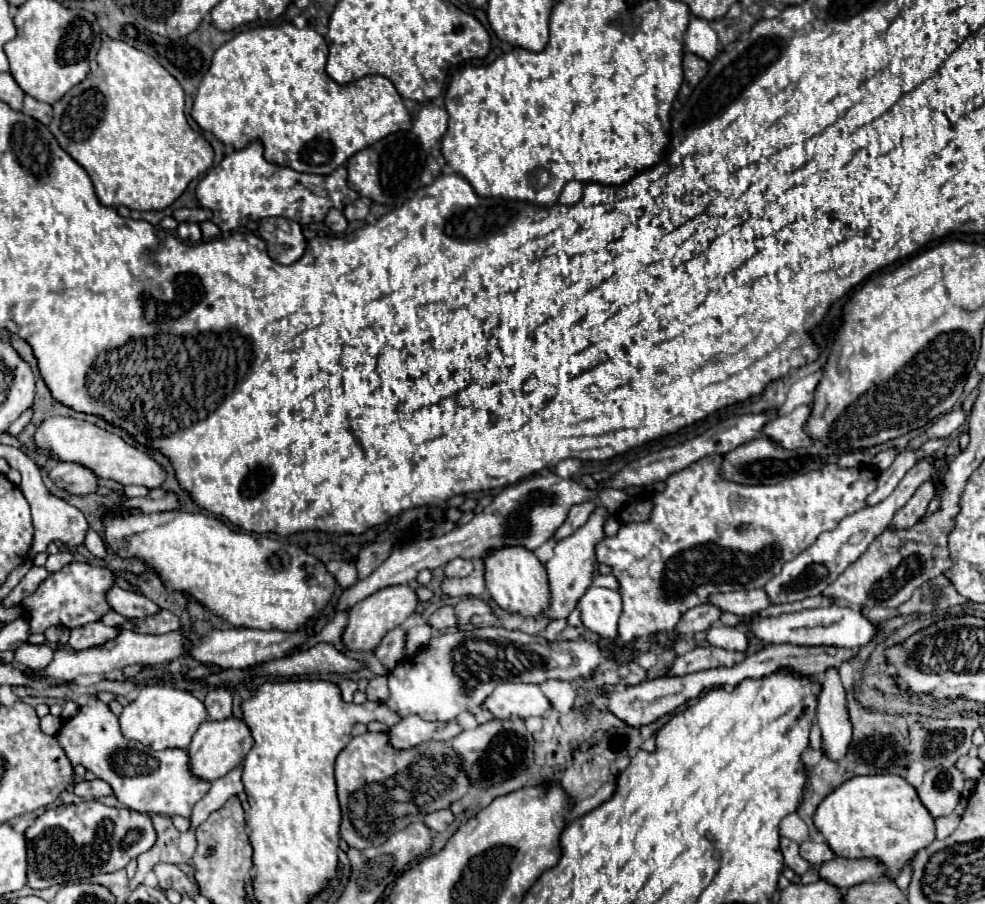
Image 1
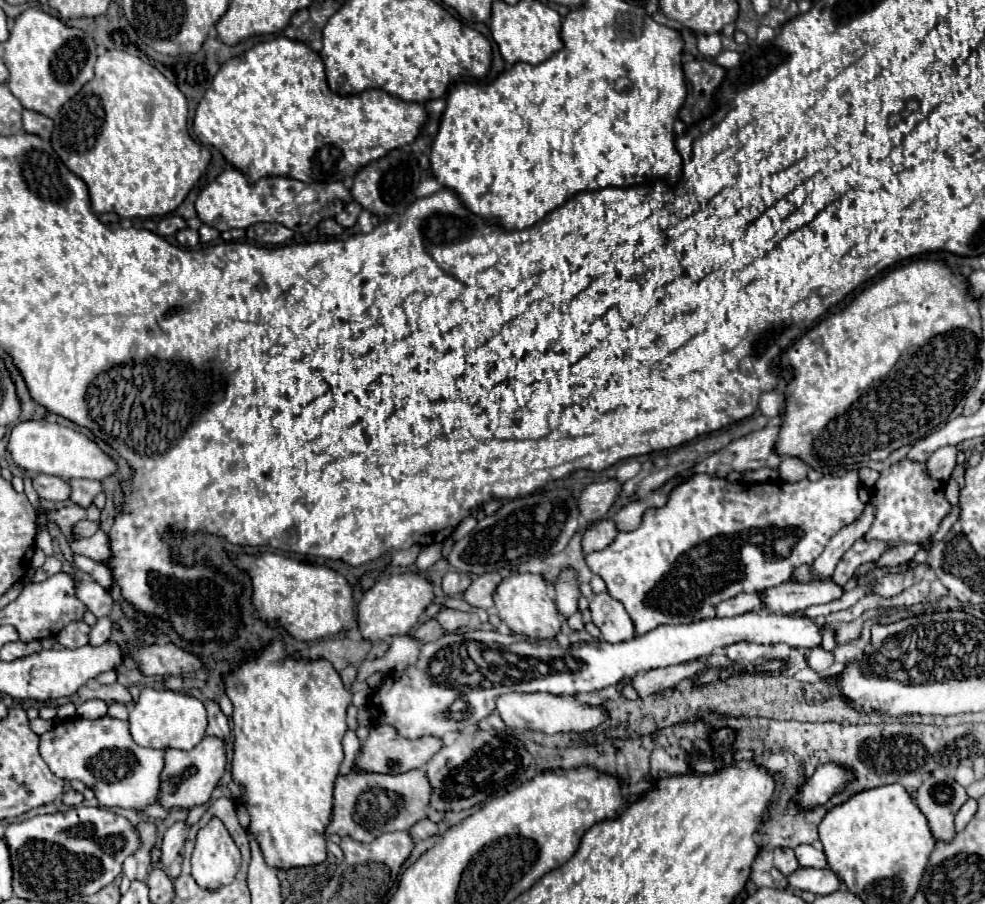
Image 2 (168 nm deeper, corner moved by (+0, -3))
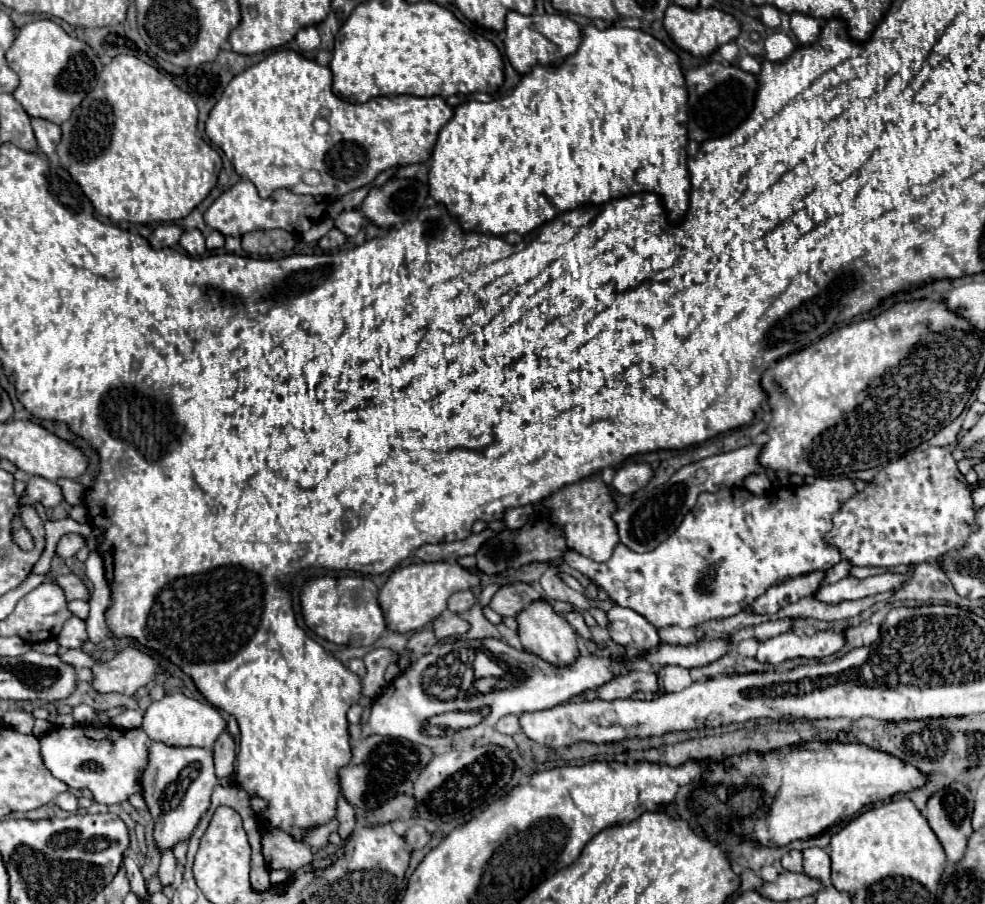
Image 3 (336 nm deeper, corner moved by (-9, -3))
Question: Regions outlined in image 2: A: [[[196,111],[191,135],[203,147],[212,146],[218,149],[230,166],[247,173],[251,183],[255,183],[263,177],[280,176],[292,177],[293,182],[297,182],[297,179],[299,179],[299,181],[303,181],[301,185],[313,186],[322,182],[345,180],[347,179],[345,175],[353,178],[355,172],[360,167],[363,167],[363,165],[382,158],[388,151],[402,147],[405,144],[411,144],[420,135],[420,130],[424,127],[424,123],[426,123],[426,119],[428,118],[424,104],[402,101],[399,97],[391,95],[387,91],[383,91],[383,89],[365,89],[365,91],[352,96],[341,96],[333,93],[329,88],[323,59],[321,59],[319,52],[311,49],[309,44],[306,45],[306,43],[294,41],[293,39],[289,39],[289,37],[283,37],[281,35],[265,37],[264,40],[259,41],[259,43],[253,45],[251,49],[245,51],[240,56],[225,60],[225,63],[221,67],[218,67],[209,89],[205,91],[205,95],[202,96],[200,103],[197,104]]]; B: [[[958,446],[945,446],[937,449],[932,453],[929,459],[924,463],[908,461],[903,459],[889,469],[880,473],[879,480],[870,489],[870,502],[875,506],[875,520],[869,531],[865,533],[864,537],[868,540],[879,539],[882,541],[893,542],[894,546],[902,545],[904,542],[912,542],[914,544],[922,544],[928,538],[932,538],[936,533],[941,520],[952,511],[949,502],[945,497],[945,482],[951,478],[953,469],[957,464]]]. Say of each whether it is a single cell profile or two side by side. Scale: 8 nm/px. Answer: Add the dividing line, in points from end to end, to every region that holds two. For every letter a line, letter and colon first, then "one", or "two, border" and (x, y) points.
A: one
B: two, border (924, 463), (924, 471), (937, 481), (943, 483)

